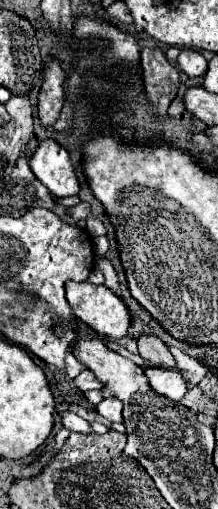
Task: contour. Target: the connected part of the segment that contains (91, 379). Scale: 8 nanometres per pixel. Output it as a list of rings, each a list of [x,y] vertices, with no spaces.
[[[84,370],[78,378],[74,378],[74,384],[82,390],[82,392],[88,392],[88,390],[94,390],[94,388],[104,388],[104,384],[100,380],[96,380],[96,376],[90,372],[90,370]]]

